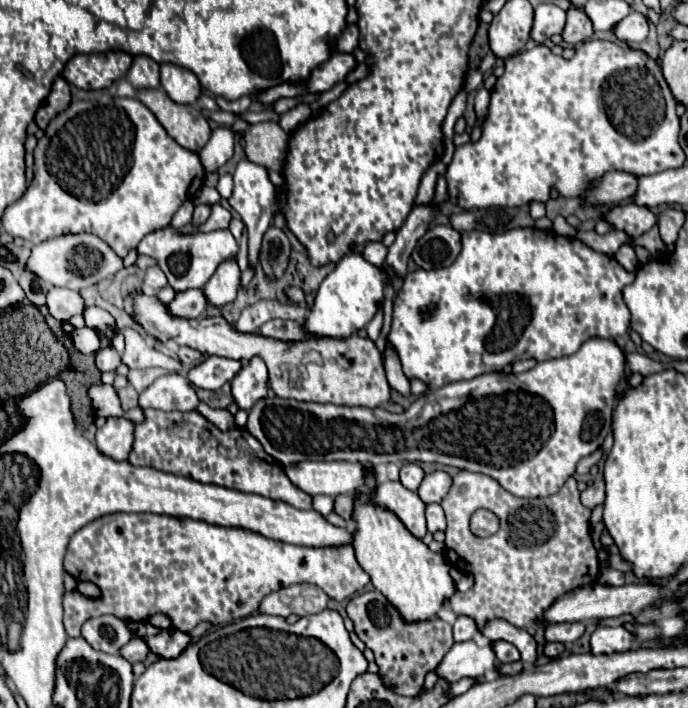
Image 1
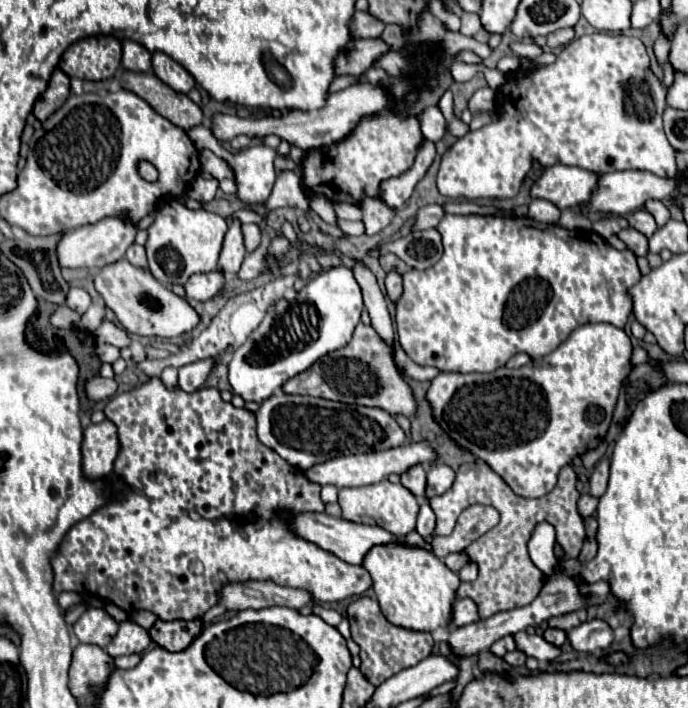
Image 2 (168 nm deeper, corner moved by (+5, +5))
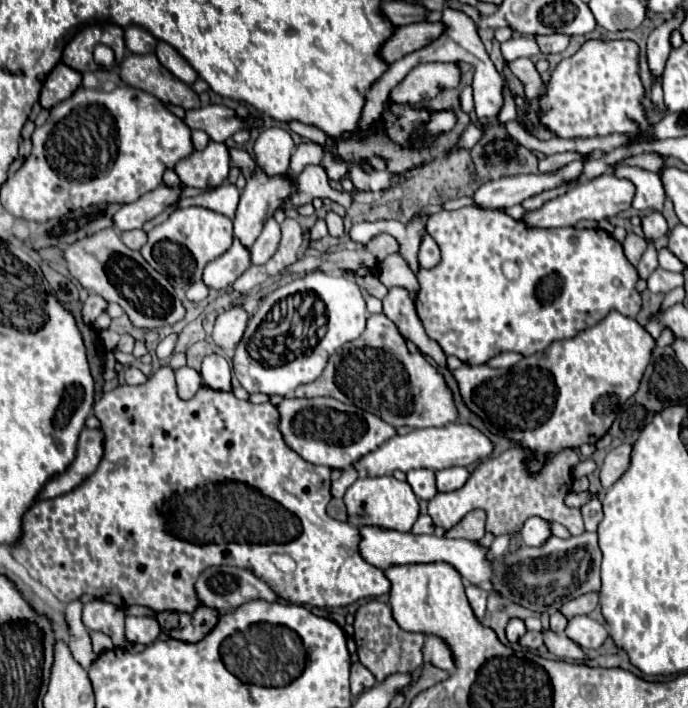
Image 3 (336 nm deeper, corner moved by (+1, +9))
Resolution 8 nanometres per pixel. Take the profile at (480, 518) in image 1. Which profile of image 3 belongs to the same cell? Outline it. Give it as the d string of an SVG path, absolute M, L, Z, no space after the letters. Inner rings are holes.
M475 509L467 513L455 527L451 527L445 537L451 539L481 539L485 535L485 513Z

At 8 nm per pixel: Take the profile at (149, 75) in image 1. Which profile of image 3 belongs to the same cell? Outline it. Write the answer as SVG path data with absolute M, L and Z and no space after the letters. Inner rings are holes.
M129 25L125 27L125 45L131 53L153 53L157 47L157 39L143 27L139 25Z

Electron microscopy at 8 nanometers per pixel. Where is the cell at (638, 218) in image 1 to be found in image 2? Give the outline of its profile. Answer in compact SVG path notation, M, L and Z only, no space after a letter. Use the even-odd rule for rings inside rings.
M643 209L629 213L629 215L627 215L627 221L629 221L629 227L641 231L641 233L647 235L647 237L651 237L651 235L657 231L655 219L651 217L651 213L647 213L647 211L643 211Z

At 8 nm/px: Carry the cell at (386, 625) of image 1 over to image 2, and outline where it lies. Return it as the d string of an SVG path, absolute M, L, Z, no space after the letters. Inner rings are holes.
M359 597L357 601L353 601L347 607L347 619L351 623L351 635L353 641L361 647L361 673L367 677L369 683L373 683L375 687L381 685L383 681L387 681L389 677L397 675L399 671L413 667L415 663L423 661L427 655L431 655L433 651L433 637L431 633L423 633L423 631L411 631L411 629L403 629L397 627L393 623L389 623L385 619L385 615L381 613L381 607L377 603L377 599L373 597Z

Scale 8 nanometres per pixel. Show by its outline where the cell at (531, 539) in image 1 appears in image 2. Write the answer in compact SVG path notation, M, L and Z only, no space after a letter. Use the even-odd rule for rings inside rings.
M473 461L465 463L459 467L455 473L455 483L451 485L449 491L443 495L431 499L431 507L437 515L437 527L435 533L439 535L451 535L455 521L463 509L469 505L481 503L481 505L491 505L501 513L501 521L497 527L481 535L477 541L473 541L469 547L463 549L463 553L473 561L479 569L479 577L471 583L461 583L457 589L457 599L473 599L479 611L479 619L487 619L499 611L509 611L515 607L529 605L541 591L545 583L545 575L531 563L527 543L531 539L531 533L535 525L539 523L551 523L557 533L557 543L561 545L565 557L563 559L577 559L581 553L581 547L585 543L585 527L583 527L583 517L577 513L577 501L581 493L575 487L577 475L571 465L563 467L559 473L559 481L551 493L539 499L525 499L515 495L507 483L495 471L491 471L485 463Z

